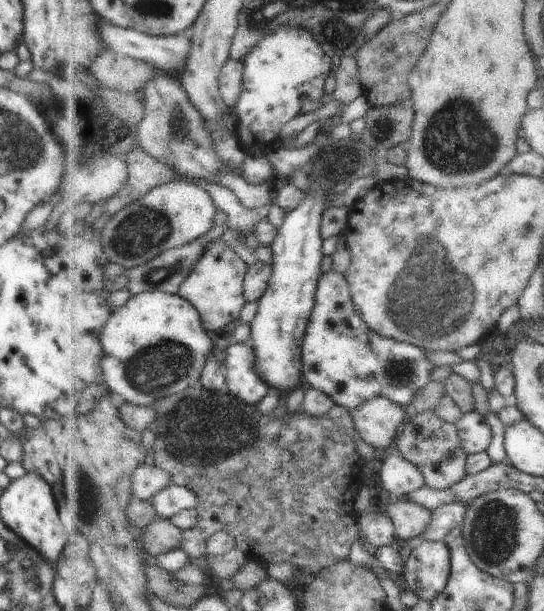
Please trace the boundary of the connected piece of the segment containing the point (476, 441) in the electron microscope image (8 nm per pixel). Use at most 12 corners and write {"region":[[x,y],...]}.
{"region":[[480,412],[458,422],[466,452],[475,455],[492,444],[492,426]]}

